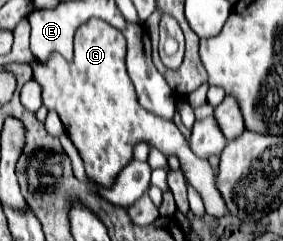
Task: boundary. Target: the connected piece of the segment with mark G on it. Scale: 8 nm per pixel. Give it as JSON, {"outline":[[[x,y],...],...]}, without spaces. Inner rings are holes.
{"outline":[[[89,19],[75,33],[75,59],[67,63],[61,55],[51,55],[47,63],[31,61],[33,79],[43,87],[43,105],[55,109],[65,125],[65,131],[77,147],[87,177],[95,179],[103,187],[113,185],[115,175],[133,157],[133,145],[145,141],[157,147],[163,155],[175,155],[181,161],[181,171],[189,185],[193,185],[211,217],[225,217],[229,211],[215,187],[215,171],[207,159],[199,159],[183,133],[173,121],[159,119],[143,109],[137,101],[133,83],[125,69],[125,37],[101,19]]]}

